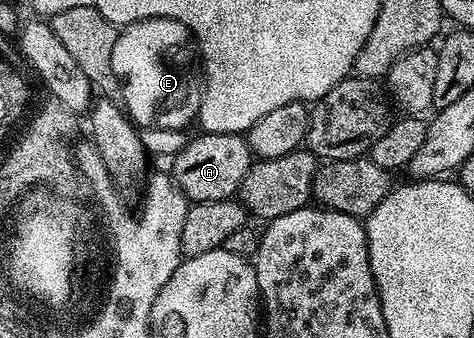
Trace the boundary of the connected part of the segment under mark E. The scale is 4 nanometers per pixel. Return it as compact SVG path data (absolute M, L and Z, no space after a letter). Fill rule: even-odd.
M149 18L125 27L112 48L112 72L118 81L120 102L126 117L135 127L182 132L189 122L193 123L197 119L204 86L200 81L200 58L196 53L196 43L184 24L171 18Z

